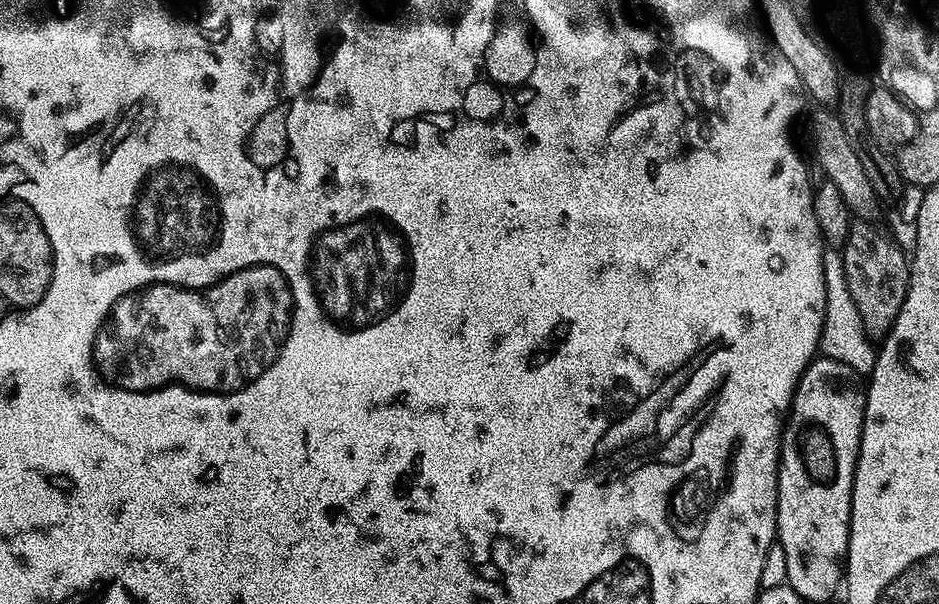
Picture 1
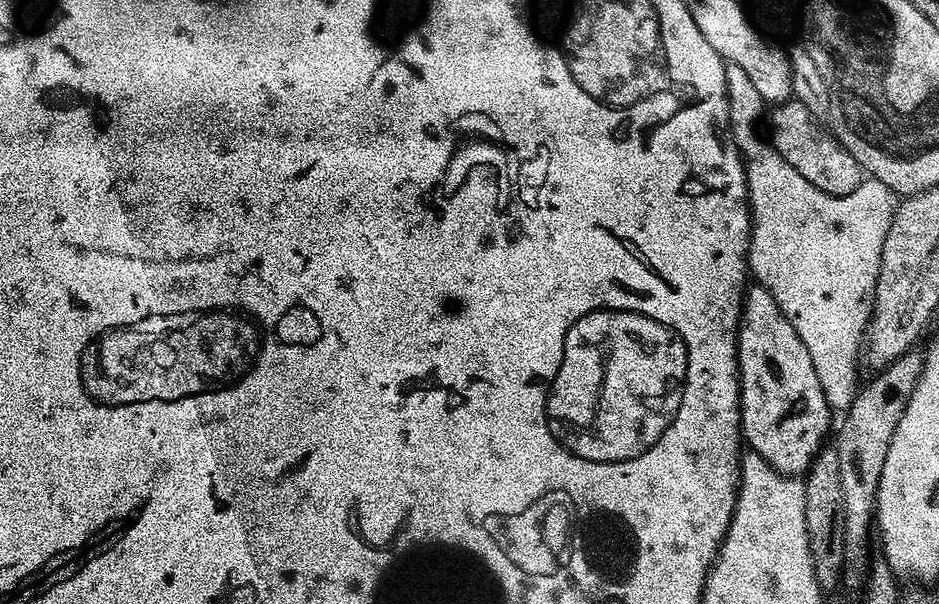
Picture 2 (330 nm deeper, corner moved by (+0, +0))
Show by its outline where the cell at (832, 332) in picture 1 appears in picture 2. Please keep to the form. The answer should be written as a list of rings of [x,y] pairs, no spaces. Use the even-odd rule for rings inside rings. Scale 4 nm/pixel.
[[[725,63],[724,73],[726,74],[726,90],[728,91],[730,139],[740,152],[745,163],[744,177],[748,183],[748,210],[752,217],[752,234],[748,237],[748,266],[751,275],[754,280],[756,276],[755,283],[759,287],[770,290],[774,302],[778,302],[782,314],[786,314],[790,326],[794,326],[798,338],[802,338],[802,343],[806,345],[806,350],[810,350],[810,362],[814,362],[814,374],[818,374],[818,382],[822,382],[822,394],[826,394],[826,402],[829,408],[832,409],[833,413],[843,414],[848,411],[848,408],[854,402],[858,391],[856,375],[860,372],[860,364],[862,368],[862,349],[866,344],[868,323],[872,321],[872,307],[874,306],[876,283],[878,282],[878,270],[882,266],[882,246],[886,242],[886,234],[890,234],[890,222],[896,213],[898,197],[895,192],[890,190],[890,186],[871,178],[864,179],[858,186],[858,190],[850,190],[850,194],[842,194],[841,196],[826,194],[822,190],[818,190],[818,186],[814,186],[813,183],[806,182],[806,178],[802,178],[802,174],[798,174],[798,170],[794,170],[794,166],[790,166],[790,162],[786,162],[786,158],[782,158],[782,154],[778,154],[778,150],[772,147],[765,137],[764,140],[760,137],[760,132],[756,129],[756,123],[759,122],[764,108],[766,112],[766,101],[762,98],[762,94],[758,94],[754,82],[750,82],[750,78],[746,75],[746,70],[742,70],[742,66],[737,64]]]

